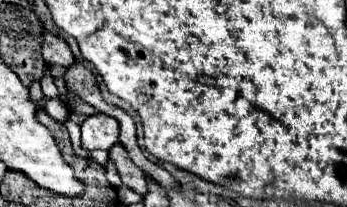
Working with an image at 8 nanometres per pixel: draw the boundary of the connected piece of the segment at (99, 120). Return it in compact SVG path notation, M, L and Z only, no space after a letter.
M95 113L93 117L85 119L81 125L81 143L83 149L105 149L109 151L119 141L119 125L113 117Z

